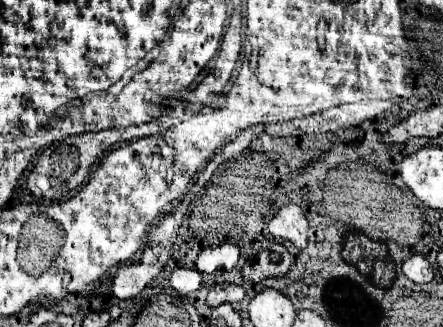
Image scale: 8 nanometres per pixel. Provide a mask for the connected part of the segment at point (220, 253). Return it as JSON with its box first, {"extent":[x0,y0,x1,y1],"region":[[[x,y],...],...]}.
{"extent":[196,244,240,274],"region":[[[220,244],[220,246],[206,246],[202,248],[196,270],[204,274],[214,274],[218,270],[232,270],[240,258],[240,250],[234,244]]]}

